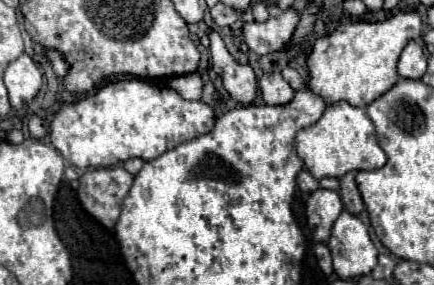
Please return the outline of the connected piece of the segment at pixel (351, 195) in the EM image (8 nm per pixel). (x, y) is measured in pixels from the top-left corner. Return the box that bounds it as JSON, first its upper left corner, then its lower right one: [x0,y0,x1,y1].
[340,171,364,215]

